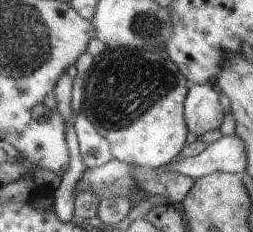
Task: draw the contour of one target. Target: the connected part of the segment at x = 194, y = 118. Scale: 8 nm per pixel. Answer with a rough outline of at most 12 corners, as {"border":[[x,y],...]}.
{"border":[[213,82],[189,84],[184,121],[201,138],[224,115]]}

